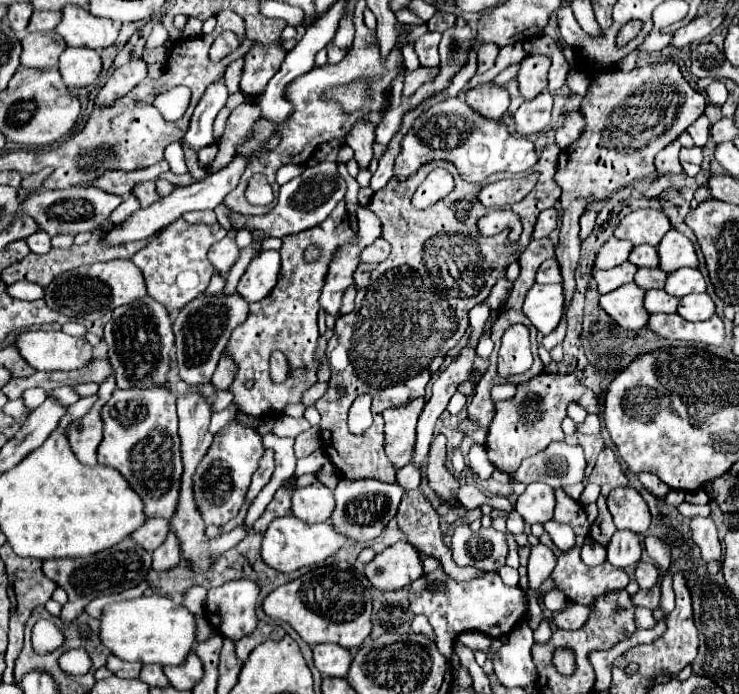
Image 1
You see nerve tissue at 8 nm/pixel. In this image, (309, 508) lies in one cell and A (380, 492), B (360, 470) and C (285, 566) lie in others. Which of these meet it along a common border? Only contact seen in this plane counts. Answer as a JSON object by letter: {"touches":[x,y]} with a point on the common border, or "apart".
{"A":{"touches":[334,504]},"B":"apart","C":{"touches":[307,521]}}

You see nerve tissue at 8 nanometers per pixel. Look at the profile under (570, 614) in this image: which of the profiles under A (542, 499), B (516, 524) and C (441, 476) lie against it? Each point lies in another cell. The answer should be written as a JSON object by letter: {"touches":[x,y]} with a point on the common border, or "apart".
{"A":"apart","B":"apart","C":"apart"}

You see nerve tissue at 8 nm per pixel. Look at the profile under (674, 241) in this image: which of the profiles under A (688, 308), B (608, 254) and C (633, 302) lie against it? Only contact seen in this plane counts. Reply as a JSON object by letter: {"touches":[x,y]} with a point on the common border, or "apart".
{"A":"apart","B":"apart","C":"apart"}

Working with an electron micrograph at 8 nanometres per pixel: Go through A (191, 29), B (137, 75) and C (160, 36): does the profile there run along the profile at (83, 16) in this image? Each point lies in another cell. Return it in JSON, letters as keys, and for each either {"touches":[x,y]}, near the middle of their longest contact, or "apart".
{"A":"apart","B":"apart","C":"apart"}

